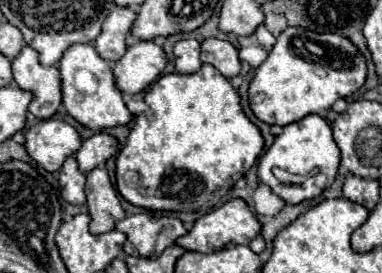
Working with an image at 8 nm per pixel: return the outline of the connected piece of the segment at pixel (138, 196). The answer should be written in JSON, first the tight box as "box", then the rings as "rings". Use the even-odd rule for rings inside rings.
{"box":[116,65,264,211],"rings":[[[202,65],[202,69],[192,75],[162,75],[150,85],[144,101],[154,117],[136,117],[136,125],[116,159],[118,191],[132,205],[152,211],[208,211],[248,173],[264,149],[264,137],[242,111],[238,91],[214,65]]]}

